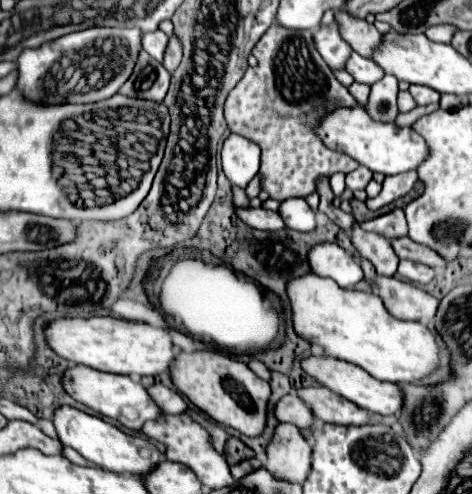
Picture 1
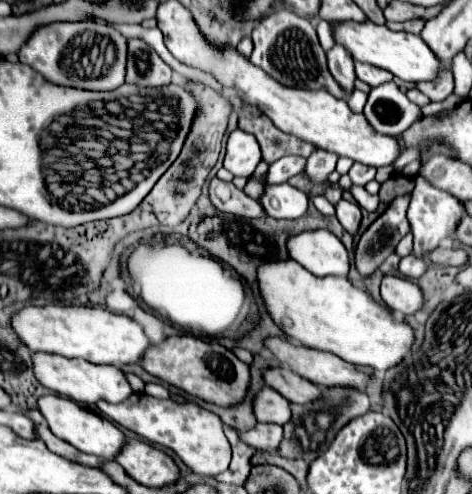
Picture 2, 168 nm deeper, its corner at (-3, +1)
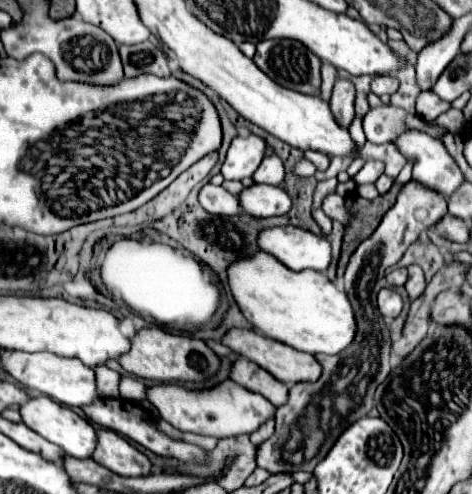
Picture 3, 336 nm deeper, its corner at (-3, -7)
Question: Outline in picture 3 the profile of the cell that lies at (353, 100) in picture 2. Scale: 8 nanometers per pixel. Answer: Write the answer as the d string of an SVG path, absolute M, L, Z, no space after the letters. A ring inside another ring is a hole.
M355 118L355 120L353 120L353 124L351 124L349 132L351 132L351 136L353 136L353 142L355 142L355 144L359 146L359 150L361 150L361 148L363 148L363 144L365 144L365 134L363 134L361 120L359 120L359 118Z

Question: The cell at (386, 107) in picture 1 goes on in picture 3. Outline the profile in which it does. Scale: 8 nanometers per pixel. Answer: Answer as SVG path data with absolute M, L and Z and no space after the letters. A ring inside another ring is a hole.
M391 104L371 108L367 116L363 118L363 130L369 142L373 144L383 144L391 142L393 136L399 136L405 128L415 128L415 130L427 130L423 120L419 116L407 114L401 108L393 108Z

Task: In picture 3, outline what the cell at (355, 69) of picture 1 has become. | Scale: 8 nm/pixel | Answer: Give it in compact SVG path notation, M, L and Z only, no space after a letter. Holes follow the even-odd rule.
M383 74L383 76L377 76L373 82L371 82L371 90L377 94L377 96L383 96L383 94L395 94L399 88L399 80L391 74Z

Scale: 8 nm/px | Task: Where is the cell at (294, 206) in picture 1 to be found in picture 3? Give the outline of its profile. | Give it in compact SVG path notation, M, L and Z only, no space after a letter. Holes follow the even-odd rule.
M253 184L241 190L239 204L241 210L245 210L247 214L257 218L267 218L267 216L281 216L289 212L291 198L283 188L269 186L269 184Z

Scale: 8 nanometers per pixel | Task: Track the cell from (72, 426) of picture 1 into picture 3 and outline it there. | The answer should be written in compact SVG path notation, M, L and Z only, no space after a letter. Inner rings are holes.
M39 396L39 398L31 398L29 402L25 402L19 408L19 414L21 414L23 424L27 424L31 430L35 430L45 440L61 446L69 456L91 458L91 452L95 450L95 428L85 418L81 418L73 410L69 410L67 406L61 406L59 402L55 402L47 396Z

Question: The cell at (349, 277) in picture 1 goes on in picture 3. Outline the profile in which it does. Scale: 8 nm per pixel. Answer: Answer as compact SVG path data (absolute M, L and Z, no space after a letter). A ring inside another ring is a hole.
M275 226L275 228L265 228L259 232L259 240L257 240L259 248L263 252L273 254L279 262L283 262L285 266L293 268L293 270L319 270L325 272L325 268L331 262L331 246L327 242L325 236L315 236L309 230L297 228L297 226Z

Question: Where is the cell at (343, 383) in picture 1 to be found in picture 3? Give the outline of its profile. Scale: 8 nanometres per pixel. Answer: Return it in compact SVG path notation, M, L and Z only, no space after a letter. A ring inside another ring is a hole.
M229 328L227 334L221 338L221 344L225 344L229 350L237 352L239 356L255 362L257 366L269 370L271 376L275 376L277 380L281 380L283 384L291 386L295 382L303 382L303 380L317 380L319 378L319 362L315 360L313 354L307 354L307 352L299 352L287 344L281 344L273 338L265 338L261 336L259 332L253 332L253 330L241 330L241 328Z

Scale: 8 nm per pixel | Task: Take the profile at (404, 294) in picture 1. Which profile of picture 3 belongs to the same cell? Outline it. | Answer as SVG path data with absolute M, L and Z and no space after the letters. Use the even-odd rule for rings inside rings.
M383 288L377 296L377 306L385 318L395 318L403 308L403 300L393 288Z

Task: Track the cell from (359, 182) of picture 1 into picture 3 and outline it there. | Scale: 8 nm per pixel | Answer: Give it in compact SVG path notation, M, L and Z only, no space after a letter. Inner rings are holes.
M371 160L367 162L359 174L355 174L355 182L357 184L369 184L369 182L375 182L385 170L385 164L381 160Z

